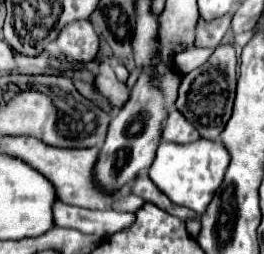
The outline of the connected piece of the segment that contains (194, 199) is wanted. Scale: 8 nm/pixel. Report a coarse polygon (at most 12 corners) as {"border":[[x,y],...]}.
{"border":[[162,140],[148,176],[200,216],[222,184],[220,140]]}

